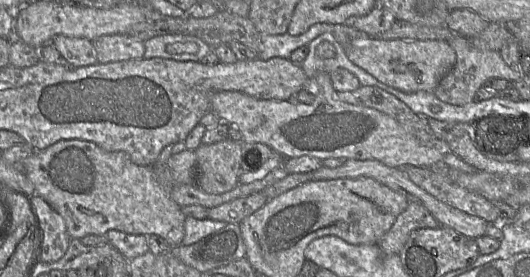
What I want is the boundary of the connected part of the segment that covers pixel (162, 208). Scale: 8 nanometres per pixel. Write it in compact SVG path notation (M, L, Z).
M64 139L44 150L35 150L24 159L24 174L33 184L35 194L62 216L71 239L80 240L87 235L106 235L109 230L118 230L133 235L158 235L171 247L182 243L186 216L181 206L154 179L152 165L136 165L124 151L110 152L90 141Z

